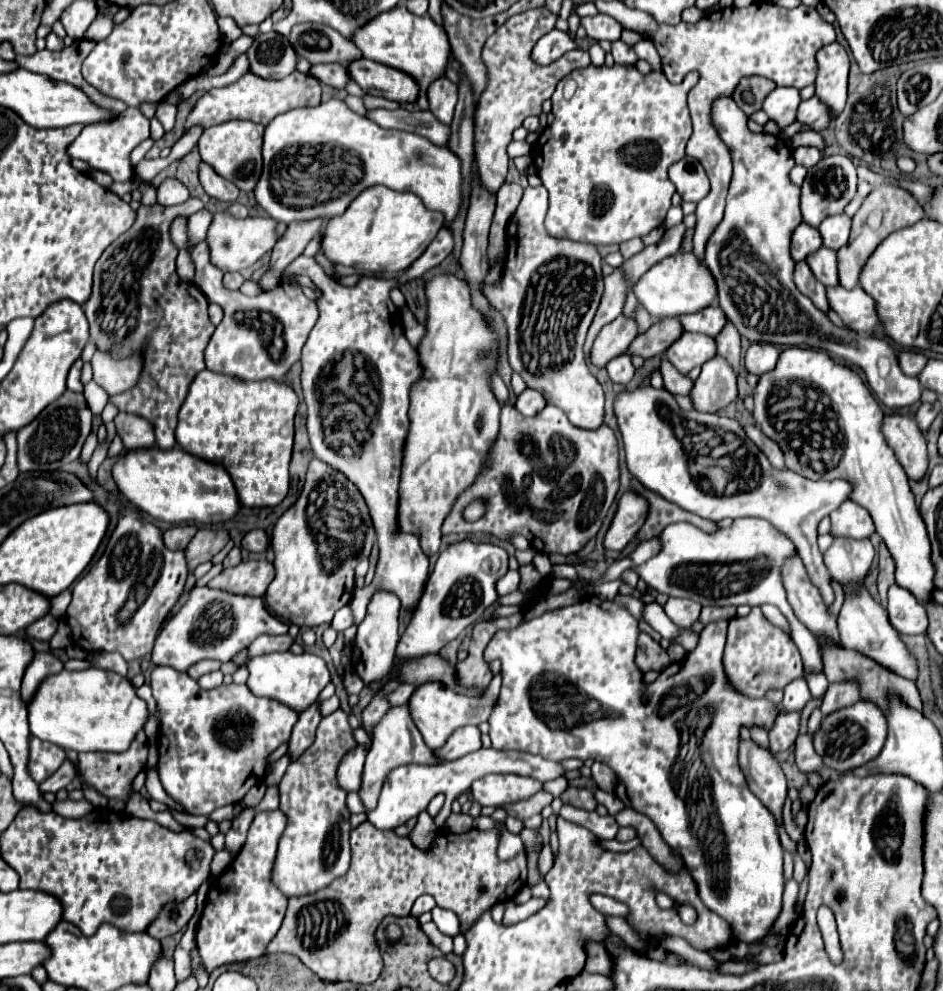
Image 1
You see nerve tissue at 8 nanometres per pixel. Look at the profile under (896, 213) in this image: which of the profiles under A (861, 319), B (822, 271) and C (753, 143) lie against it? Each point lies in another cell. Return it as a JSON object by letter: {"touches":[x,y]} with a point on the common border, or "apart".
{"A":{"touches":[848,289]},"B":{"touches":[837,268]},"C":"apart"}

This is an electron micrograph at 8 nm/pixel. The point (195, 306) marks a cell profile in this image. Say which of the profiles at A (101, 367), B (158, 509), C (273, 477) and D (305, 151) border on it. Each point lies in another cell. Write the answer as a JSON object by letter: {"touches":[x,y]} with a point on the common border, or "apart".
{"A":{"touches":[124,360]},"B":{"touches":[165,449]},"C":{"touches":[183,404]},"D":"apart"}

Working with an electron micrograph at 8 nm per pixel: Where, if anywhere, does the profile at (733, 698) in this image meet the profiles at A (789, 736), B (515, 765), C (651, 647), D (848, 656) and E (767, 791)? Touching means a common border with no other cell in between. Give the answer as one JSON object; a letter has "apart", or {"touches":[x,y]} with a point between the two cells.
{"A":{"touches":[772,724]},"B":{"touches":[527,752]},"C":{"touches":[635,654]},"D":"apart","E":{"touches":[749,785]}}

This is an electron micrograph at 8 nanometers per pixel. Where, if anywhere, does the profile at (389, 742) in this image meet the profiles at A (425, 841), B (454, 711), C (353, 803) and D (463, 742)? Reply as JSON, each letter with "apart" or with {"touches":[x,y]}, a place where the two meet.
{"A":"apart","B":{"touches":[417,728]},"C":{"touches":[362,801]},"D":{"touches":[433,755]}}

